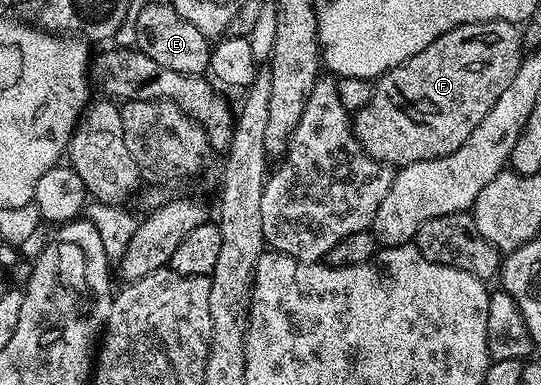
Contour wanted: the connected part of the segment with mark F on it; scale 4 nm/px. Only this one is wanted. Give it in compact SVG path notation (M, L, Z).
M485 20L456 26L448 30L448 34L440 34L436 42L424 46L420 54L412 54L412 58L373 81L374 89L368 106L353 113L354 136L369 156L395 169L412 162L444 158L468 142L472 130L484 122L500 94L512 86L512 78L516 78L516 70L520 70L523 55L524 32L519 25L507 20Z

